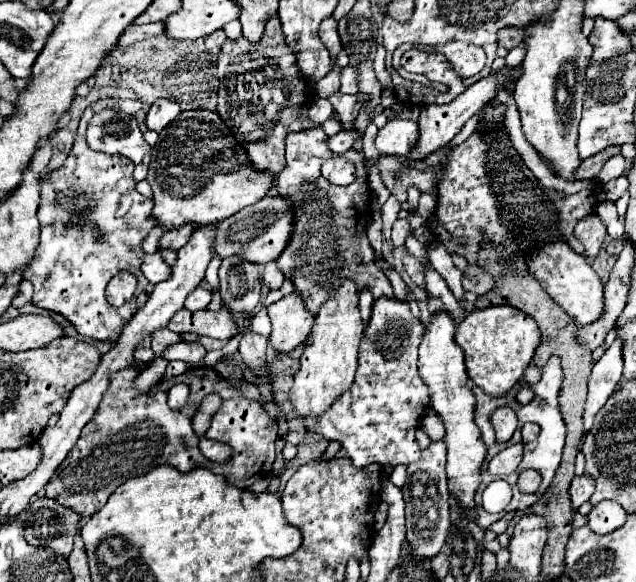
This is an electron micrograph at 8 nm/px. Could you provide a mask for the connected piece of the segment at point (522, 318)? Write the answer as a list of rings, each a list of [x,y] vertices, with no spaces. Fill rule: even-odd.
[[[495,306],[471,312],[457,324],[455,342],[465,352],[465,368],[469,378],[489,396],[505,396],[523,376],[525,368],[541,342],[541,332],[531,316],[511,306]]]

